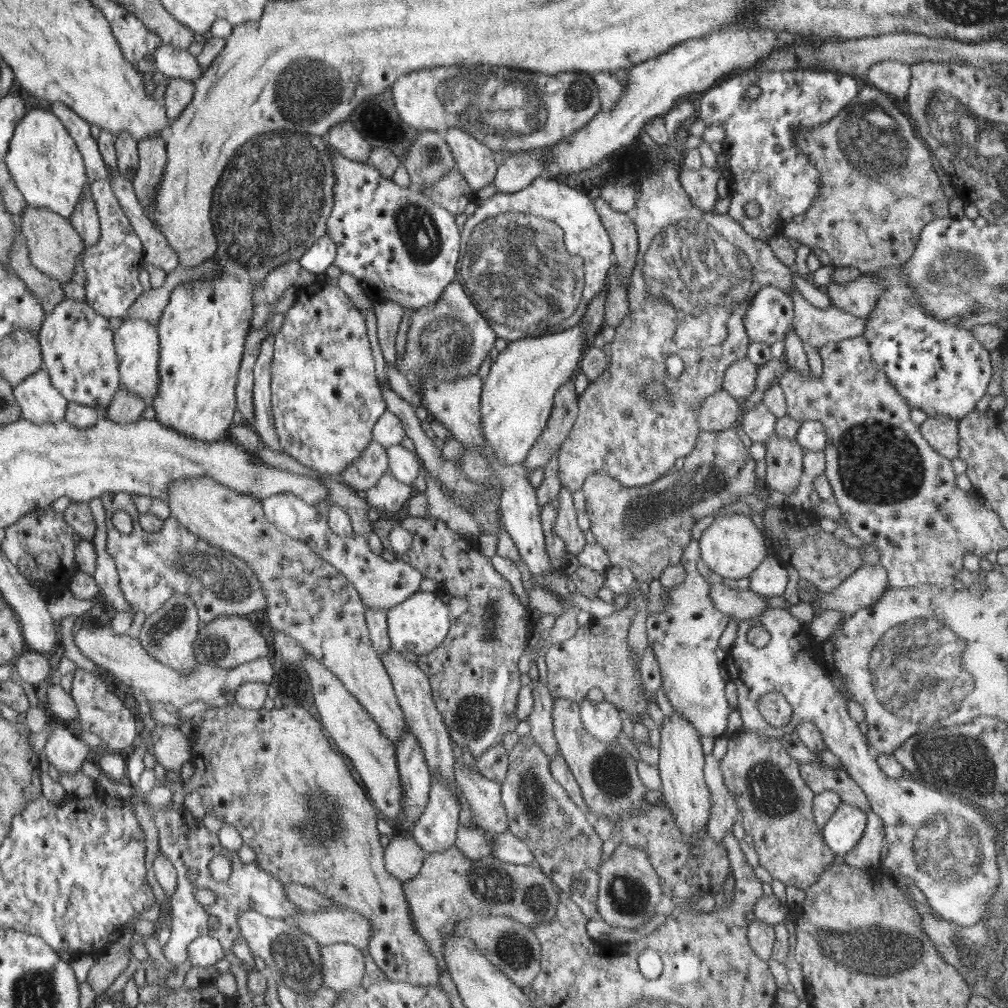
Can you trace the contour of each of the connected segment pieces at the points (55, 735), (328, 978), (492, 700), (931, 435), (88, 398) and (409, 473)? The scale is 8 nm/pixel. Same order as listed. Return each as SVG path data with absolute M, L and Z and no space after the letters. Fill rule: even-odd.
M49 717L47 720L50 726L50 736L44 748L50 764L54 765L61 774L74 775L82 770L84 760L91 756L95 749L88 744L74 737L64 725L56 722L56 717Z
M336 943L324 945L321 951L322 980L337 993L362 982L366 951L354 945Z
M403 516L398 524L412 535L411 548L391 559L411 564L426 580L449 585L449 593L468 599L467 611L455 618L450 634L440 647L418 655L416 664L429 676L436 708L441 712L453 742L468 749L475 759L496 745L506 744L506 736L518 732L522 720L516 716L522 690L522 656L534 640L535 618L530 604L522 604L518 588L494 568L490 558L478 552L472 539L450 529L441 519Z
M928 416L919 425L926 442L942 456L953 459L959 456L959 424L949 416Z
M64 299L54 307L46 317L45 324L40 328L39 344L41 355L44 357L42 368L49 372L54 388L57 388L67 401L101 409L106 408L114 400L121 385L113 332L109 320L97 314L87 303Z
M400 443L386 447L389 471L404 484L414 487L414 480L420 475L420 459Z

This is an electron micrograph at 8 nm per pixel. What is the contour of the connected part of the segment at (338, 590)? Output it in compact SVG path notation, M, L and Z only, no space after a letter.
M209 476L175 480L169 488L168 503L171 517L189 528L190 532L204 537L210 544L230 552L253 568L257 579L261 581L261 590L265 592L266 597L265 612L260 618L267 620L274 632L281 632L293 638L318 662L326 665L326 668L329 668L330 672L333 672L369 711L370 716L382 728L381 733L396 746L406 732L404 710L397 700L384 661L373 648L368 622L365 620L366 606L354 584L339 569L334 568L329 561L314 552L310 545L282 533L265 516L260 500L240 494Z

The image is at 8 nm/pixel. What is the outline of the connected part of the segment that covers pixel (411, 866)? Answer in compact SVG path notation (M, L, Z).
M404 834L398 837L391 836L384 860L388 872L405 884L418 875L426 855L410 834Z

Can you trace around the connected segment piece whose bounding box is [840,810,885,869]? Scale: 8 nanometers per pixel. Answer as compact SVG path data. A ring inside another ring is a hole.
M872 810L865 813L867 825L862 838L846 856L840 857L846 864L858 869L879 867L880 852L885 845L885 826L880 816Z

